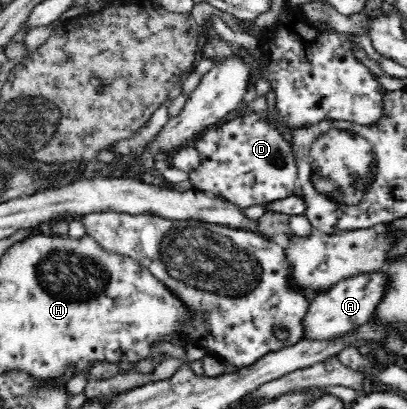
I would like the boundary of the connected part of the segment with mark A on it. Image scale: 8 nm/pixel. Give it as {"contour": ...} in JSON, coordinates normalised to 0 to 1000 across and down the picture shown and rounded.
{"contour":[[[948,665],[880,675],[830,692],[813,711],[762,729],[754,760],[740,782],[740,831],[811,836],[889,802],[916,773],[919,756],[946,707]]]}

